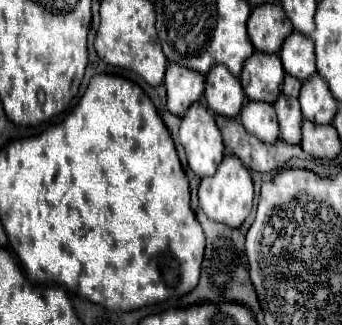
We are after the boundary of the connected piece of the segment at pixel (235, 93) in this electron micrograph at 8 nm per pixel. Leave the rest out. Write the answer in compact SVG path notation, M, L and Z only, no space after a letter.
M217 64L205 78L205 100L215 114L237 118L245 104L239 78L235 78L223 64Z

